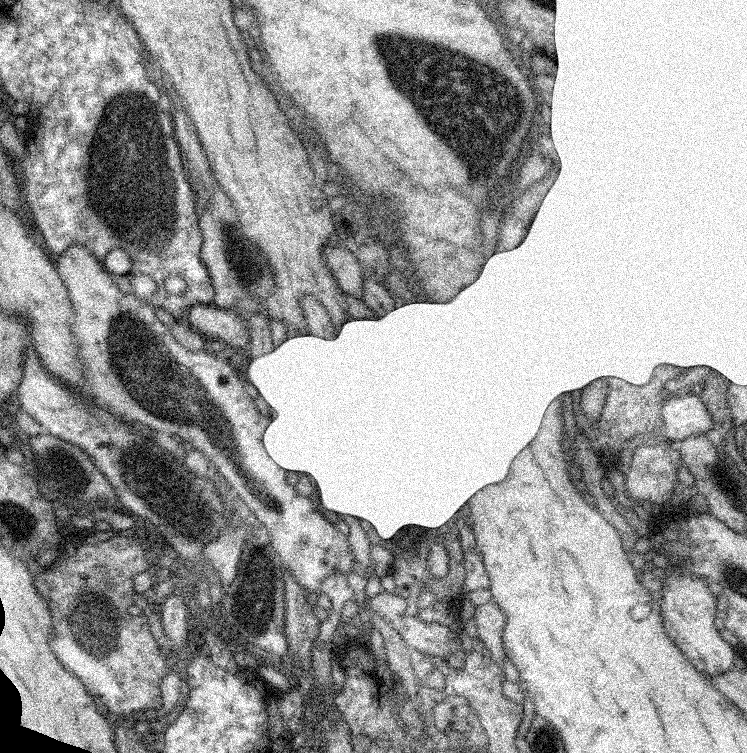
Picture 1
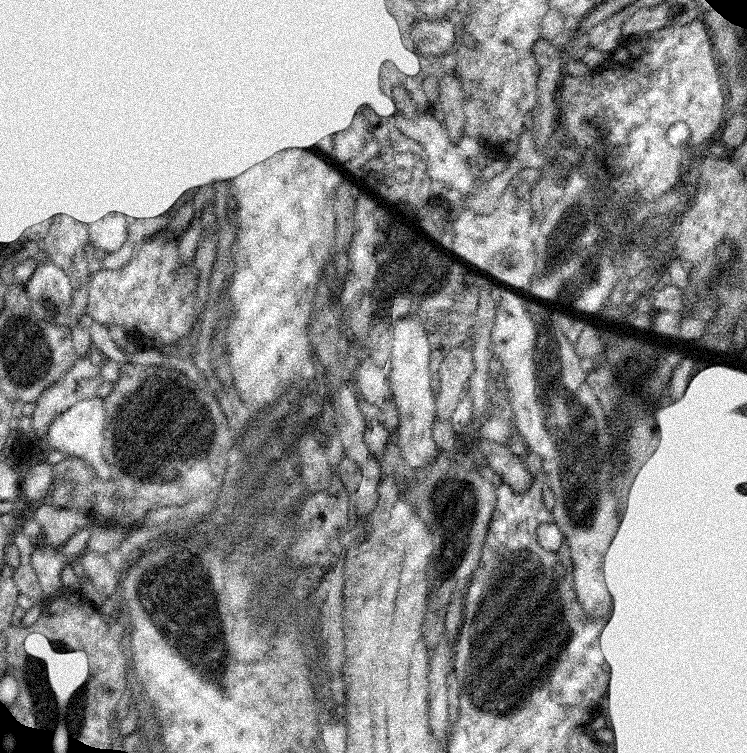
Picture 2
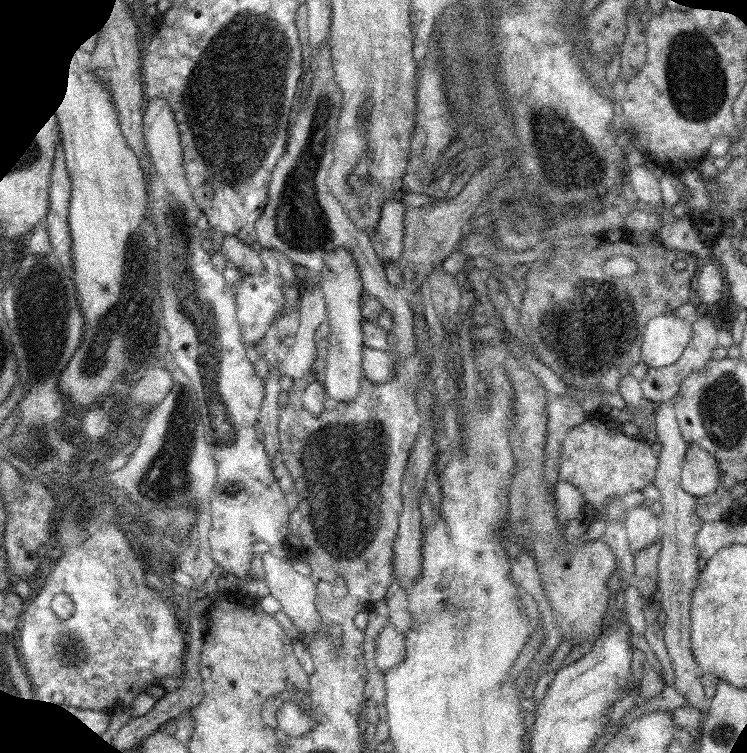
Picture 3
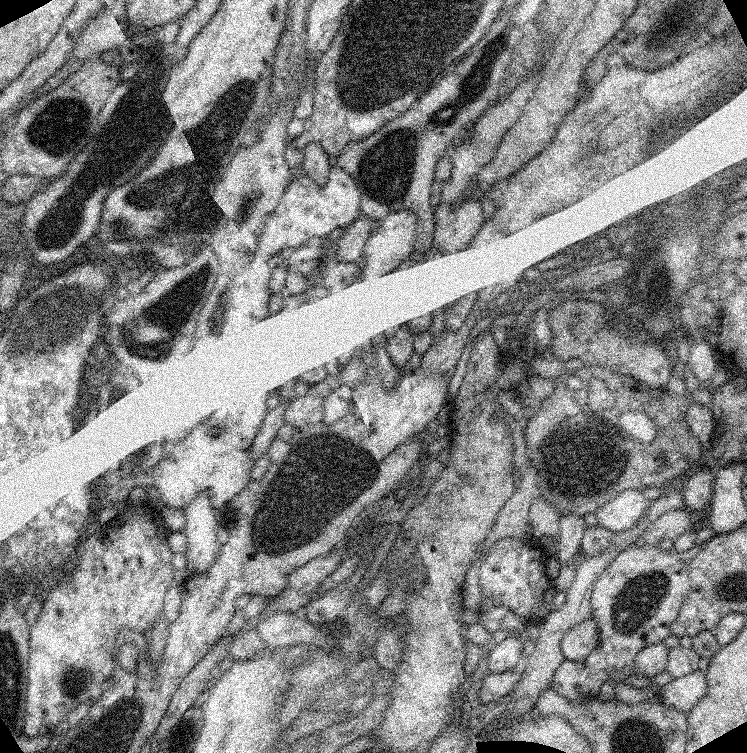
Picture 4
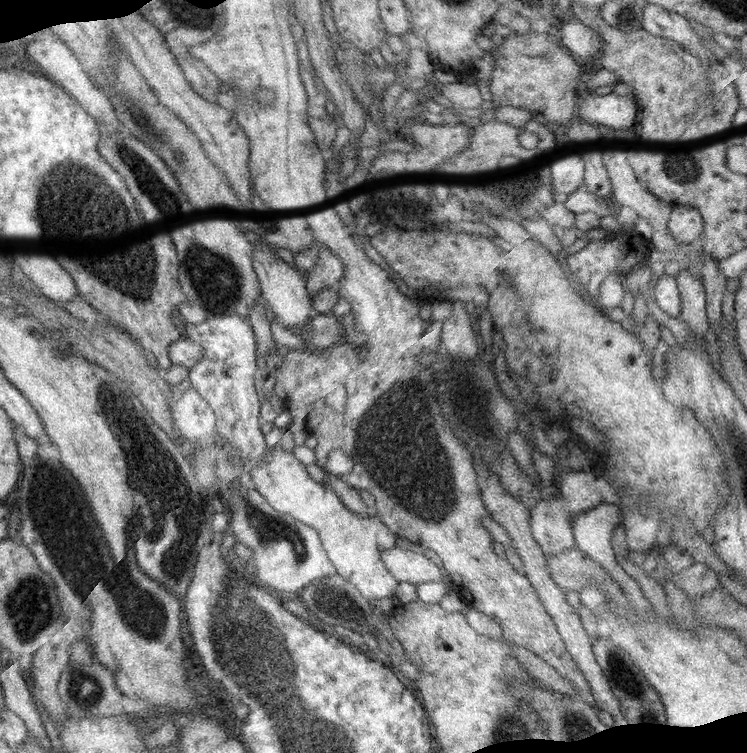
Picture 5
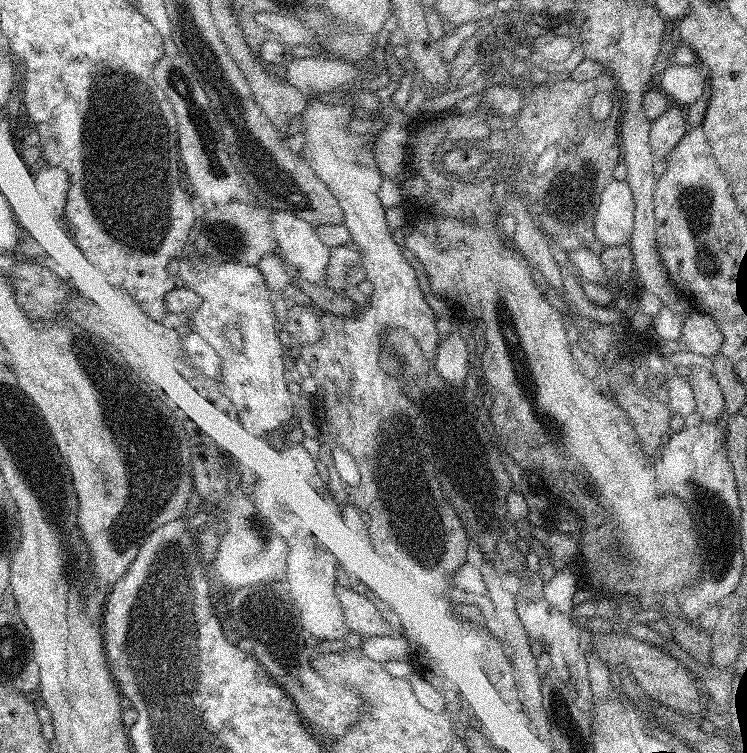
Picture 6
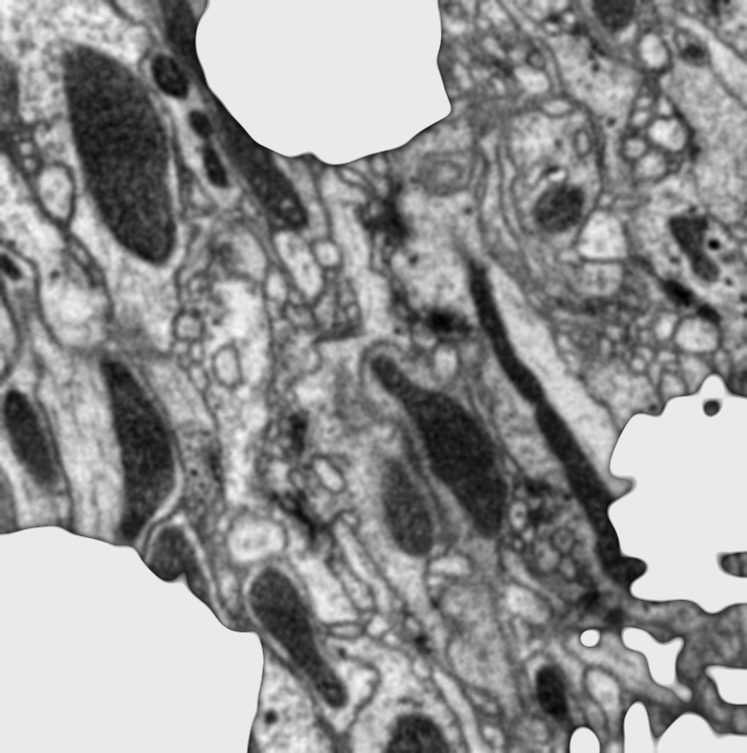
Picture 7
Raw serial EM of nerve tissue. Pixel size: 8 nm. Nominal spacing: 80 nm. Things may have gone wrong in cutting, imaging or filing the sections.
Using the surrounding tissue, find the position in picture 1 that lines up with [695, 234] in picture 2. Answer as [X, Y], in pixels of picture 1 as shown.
[136, 637]

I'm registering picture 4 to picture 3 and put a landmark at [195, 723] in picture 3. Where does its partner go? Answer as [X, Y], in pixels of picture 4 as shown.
[53, 606]

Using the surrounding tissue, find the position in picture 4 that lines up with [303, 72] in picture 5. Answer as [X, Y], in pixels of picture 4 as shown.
[653, 213]

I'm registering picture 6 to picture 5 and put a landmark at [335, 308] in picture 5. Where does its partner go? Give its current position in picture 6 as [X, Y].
[361, 288]

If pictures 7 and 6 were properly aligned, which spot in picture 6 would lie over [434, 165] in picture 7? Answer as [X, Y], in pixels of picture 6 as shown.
[455, 152]

